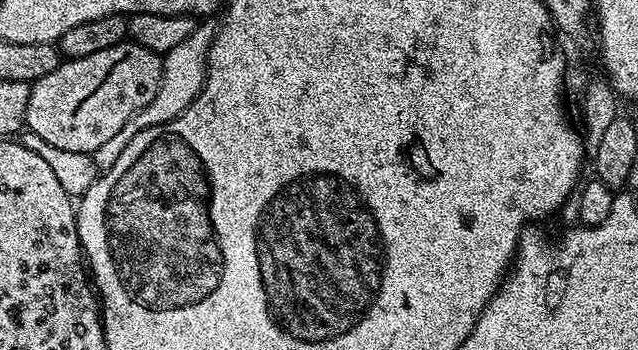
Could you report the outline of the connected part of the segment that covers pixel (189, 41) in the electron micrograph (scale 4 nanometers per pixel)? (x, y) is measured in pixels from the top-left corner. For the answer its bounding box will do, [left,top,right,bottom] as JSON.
[93,23,217,170]

